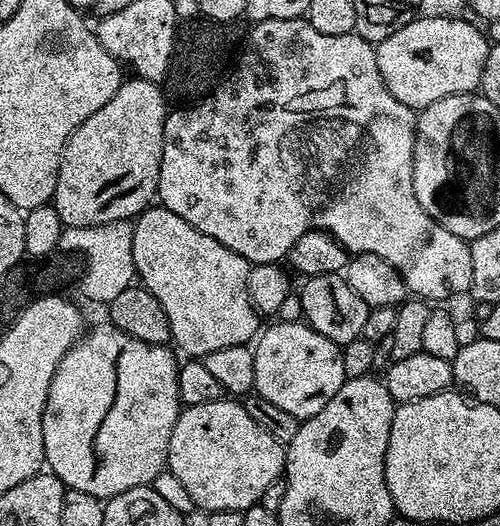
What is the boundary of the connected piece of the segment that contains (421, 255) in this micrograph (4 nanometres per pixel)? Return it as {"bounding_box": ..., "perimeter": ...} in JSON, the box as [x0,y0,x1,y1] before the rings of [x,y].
{"bounding_box":[158,19,472,303],"perimeter":[[[270,19],[266,23],[255,23],[251,26],[252,30],[248,33],[248,42],[244,45],[244,54],[235,62],[234,68],[221,80],[220,84],[207,94],[203,99],[197,100],[189,109],[176,109],[167,114],[164,119],[164,146],[162,147],[162,163],[160,164],[160,174],[158,175],[158,194],[159,204],[164,208],[174,211],[174,215],[182,215],[182,219],[186,219],[186,223],[190,223],[190,227],[198,227],[198,231],[202,231],[202,235],[210,235],[210,239],[218,239],[218,243],[222,243],[222,247],[230,247],[230,251],[234,251],[238,255],[242,255],[242,259],[246,259],[249,266],[261,265],[262,263],[270,263],[271,265],[283,262],[287,258],[290,247],[294,247],[294,243],[298,243],[298,239],[302,239],[302,235],[306,235],[306,231],[311,229],[321,229],[323,233],[329,233],[334,239],[338,239],[338,243],[343,249],[348,250],[349,254],[369,253],[370,255],[378,255],[381,259],[386,259],[386,263],[390,263],[390,267],[394,267],[402,275],[402,279],[406,283],[409,294],[415,295],[428,303],[434,301],[444,301],[447,297],[456,297],[459,293],[467,294],[472,288],[472,268],[470,267],[470,251],[468,250],[469,242],[464,238],[454,235],[454,231],[446,231],[446,227],[439,225],[430,214],[424,210],[422,203],[418,203],[418,195],[414,195],[414,143],[416,142],[416,118],[417,114],[410,107],[406,107],[406,103],[398,103],[398,99],[394,99],[394,95],[390,95],[390,91],[386,87],[386,83],[382,79],[382,75],[378,71],[378,59],[376,58],[376,45],[371,41],[362,39],[355,31],[346,35],[322,35],[322,31],[314,31],[314,27],[310,27],[307,19]]]}

